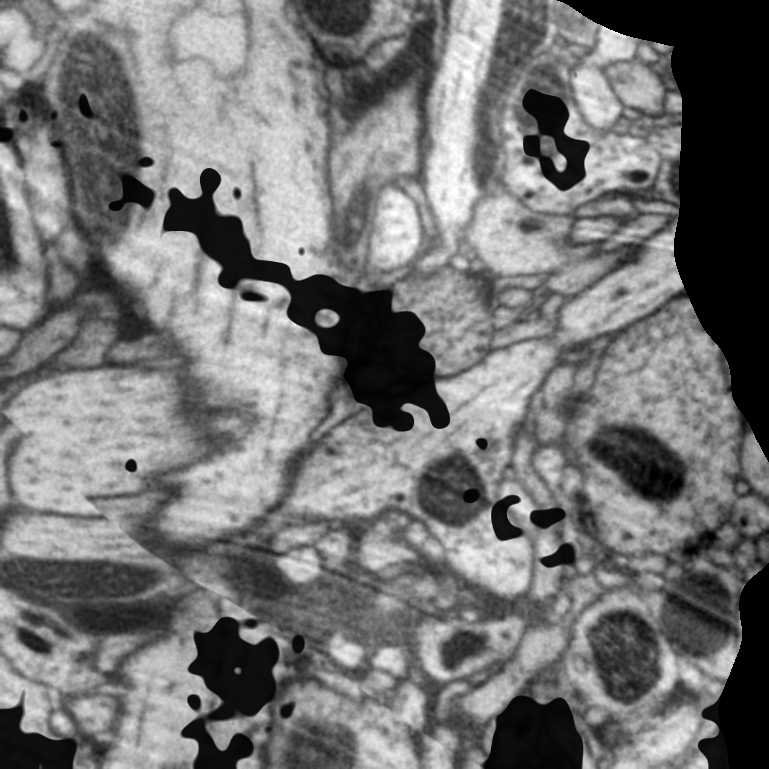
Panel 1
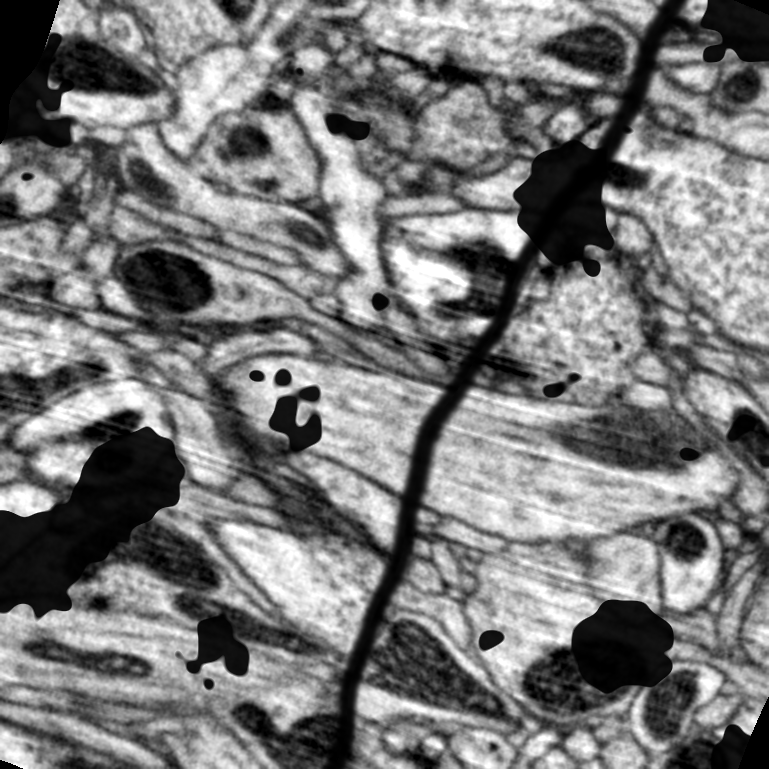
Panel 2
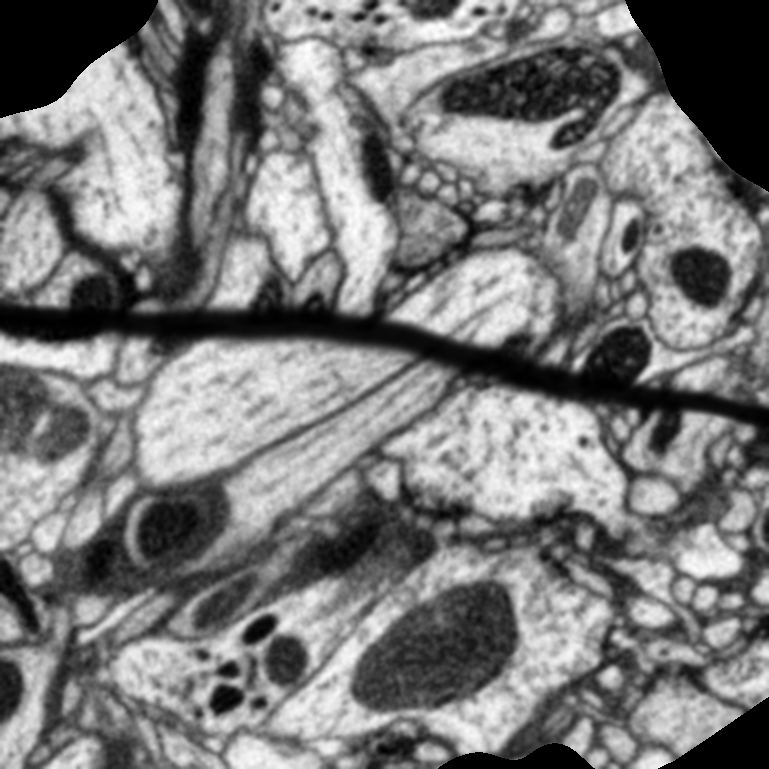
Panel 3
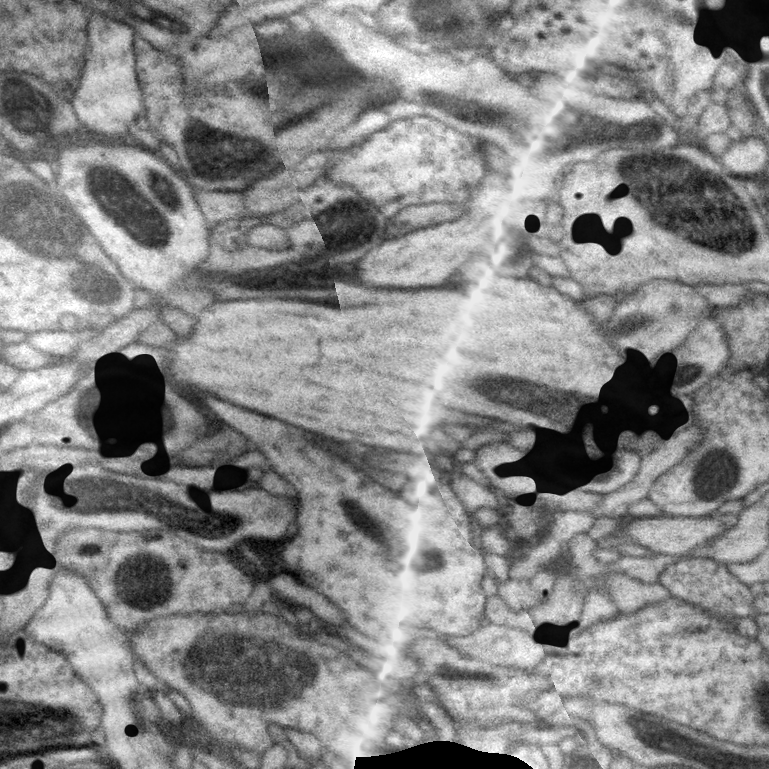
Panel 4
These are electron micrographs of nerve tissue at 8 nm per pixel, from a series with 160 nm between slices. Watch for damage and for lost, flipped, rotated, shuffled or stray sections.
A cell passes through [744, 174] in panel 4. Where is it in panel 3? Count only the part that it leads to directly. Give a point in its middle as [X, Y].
[554, 24]

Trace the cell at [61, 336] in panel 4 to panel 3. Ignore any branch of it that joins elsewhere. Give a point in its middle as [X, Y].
[46, 536]

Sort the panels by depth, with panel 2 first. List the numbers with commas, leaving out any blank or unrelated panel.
2, 4, 3, 1

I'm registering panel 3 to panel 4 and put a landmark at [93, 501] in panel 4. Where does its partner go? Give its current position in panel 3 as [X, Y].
[203, 635]

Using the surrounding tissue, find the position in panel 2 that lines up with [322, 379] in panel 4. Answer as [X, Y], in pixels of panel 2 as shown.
[329, 409]

